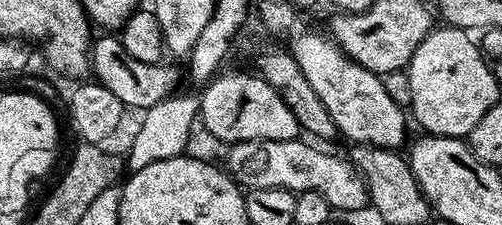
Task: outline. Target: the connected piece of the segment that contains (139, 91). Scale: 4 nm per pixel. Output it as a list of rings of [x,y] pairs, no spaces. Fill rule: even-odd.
[[[104,34],[93,41],[92,53],[90,55],[90,66],[97,81],[104,87],[108,87],[118,100],[122,100],[127,109],[138,109],[145,112],[152,106],[169,98],[179,89],[180,74],[167,62],[156,64],[145,64],[142,60],[135,60],[125,50],[119,37],[112,34]]]

